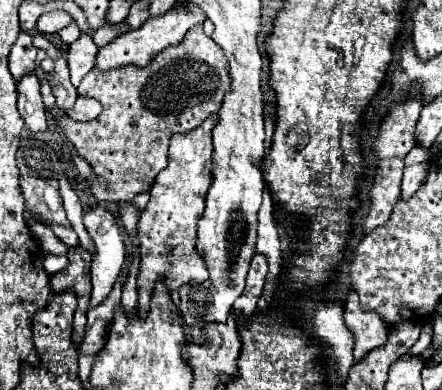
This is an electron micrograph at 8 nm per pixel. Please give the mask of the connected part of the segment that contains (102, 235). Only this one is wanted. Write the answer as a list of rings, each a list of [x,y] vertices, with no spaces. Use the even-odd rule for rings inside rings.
[[[99,206],[87,211],[83,215],[84,226],[86,226],[90,238],[96,244],[96,258],[92,260],[92,268],[90,268],[90,276],[92,276],[92,302],[90,302],[90,308],[92,306],[98,306],[108,296],[108,292],[112,290],[114,280],[120,274],[120,268],[124,264],[124,258],[126,258],[126,248],[124,248],[124,242],[122,242],[120,232],[118,232],[115,218],[115,222],[112,222],[112,216],[107,209]]]

